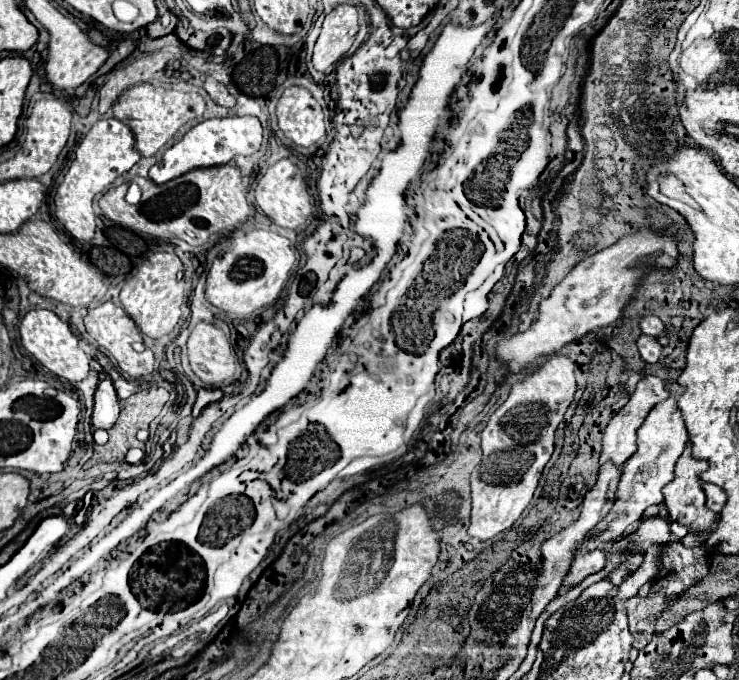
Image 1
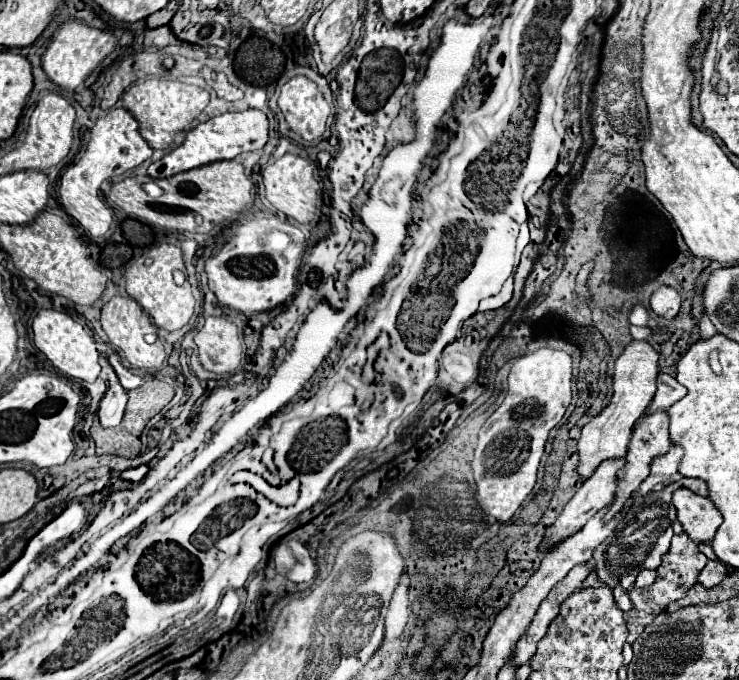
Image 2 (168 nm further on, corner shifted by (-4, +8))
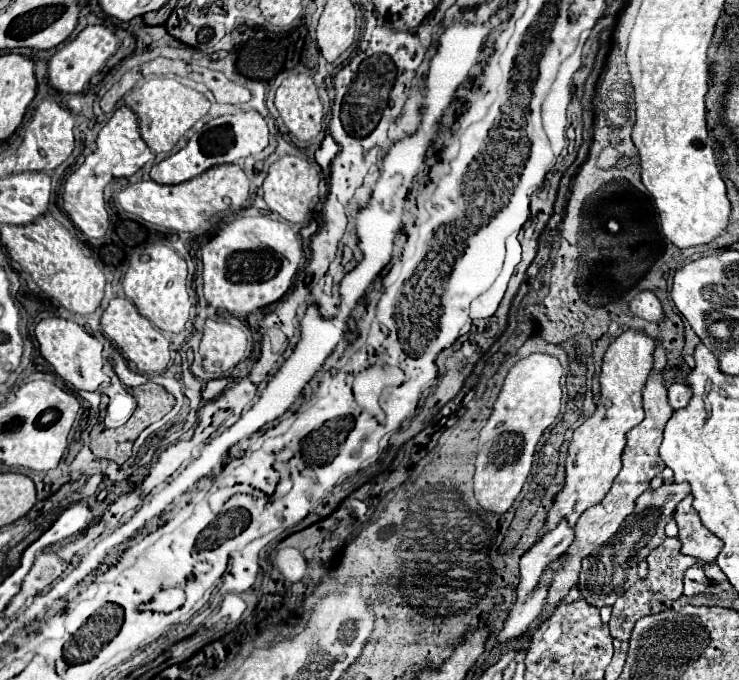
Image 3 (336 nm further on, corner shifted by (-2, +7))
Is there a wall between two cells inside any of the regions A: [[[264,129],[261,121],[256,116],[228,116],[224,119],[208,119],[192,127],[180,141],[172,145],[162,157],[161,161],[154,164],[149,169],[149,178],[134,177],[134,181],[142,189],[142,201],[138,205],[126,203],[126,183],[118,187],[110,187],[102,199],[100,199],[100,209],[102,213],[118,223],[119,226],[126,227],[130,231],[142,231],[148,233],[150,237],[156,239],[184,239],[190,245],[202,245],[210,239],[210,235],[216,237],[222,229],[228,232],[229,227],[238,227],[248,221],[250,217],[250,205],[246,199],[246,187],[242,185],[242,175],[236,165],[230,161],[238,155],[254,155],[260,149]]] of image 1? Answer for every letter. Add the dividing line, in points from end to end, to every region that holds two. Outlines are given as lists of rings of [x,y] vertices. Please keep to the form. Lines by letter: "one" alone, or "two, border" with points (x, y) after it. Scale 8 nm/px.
A: two, border (229, 163), (198, 167), (161, 184), (149, 179)

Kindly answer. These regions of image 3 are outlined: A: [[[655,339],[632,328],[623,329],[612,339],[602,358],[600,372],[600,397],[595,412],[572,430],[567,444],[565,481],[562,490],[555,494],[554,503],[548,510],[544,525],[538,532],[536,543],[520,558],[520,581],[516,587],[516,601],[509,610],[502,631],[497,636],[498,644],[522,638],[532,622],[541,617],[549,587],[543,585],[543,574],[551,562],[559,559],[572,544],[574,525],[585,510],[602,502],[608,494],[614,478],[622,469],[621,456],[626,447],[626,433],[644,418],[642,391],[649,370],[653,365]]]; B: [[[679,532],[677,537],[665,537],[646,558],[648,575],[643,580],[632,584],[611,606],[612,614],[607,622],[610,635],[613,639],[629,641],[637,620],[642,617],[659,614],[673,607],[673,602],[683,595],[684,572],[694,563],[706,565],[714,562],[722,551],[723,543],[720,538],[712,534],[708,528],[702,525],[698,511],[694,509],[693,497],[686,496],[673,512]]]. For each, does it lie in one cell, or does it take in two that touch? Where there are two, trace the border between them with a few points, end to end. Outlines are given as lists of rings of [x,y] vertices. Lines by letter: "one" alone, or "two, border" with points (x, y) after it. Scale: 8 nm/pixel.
A: two, border (573, 527), (565, 520), (562, 520), (537, 543)
B: two, border (677, 536), (680, 550), (698, 561)

